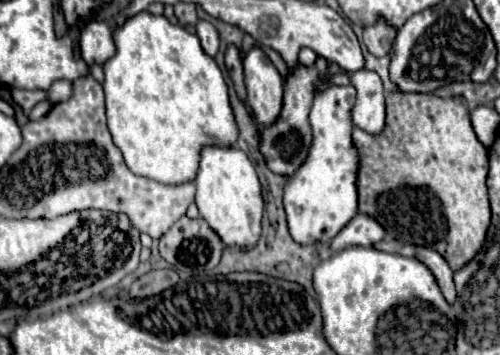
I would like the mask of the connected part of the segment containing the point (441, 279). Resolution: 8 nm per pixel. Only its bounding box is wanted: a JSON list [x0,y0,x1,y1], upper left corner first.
[376,240,456,304]

